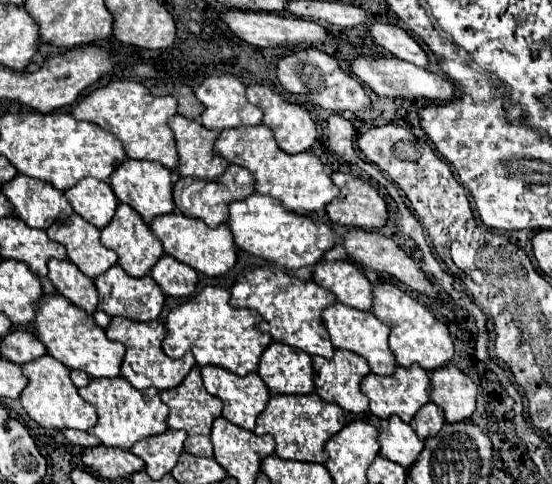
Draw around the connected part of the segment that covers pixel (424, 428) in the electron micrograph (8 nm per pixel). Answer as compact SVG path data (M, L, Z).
M427 403L411 421L411 427L419 435L419 439L427 439L437 435L443 423L445 423L445 417L441 415L441 407L437 407L435 403Z

